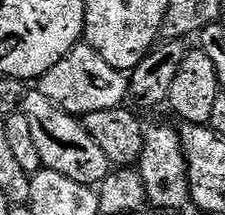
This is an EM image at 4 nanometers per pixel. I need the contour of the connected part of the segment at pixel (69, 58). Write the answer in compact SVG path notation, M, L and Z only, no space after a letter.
M83 42L71 48L57 64L46 70L44 76L39 77L38 90L56 108L77 118L98 110L121 107L129 99L128 76L110 66L110 62L106 62L90 45Z

